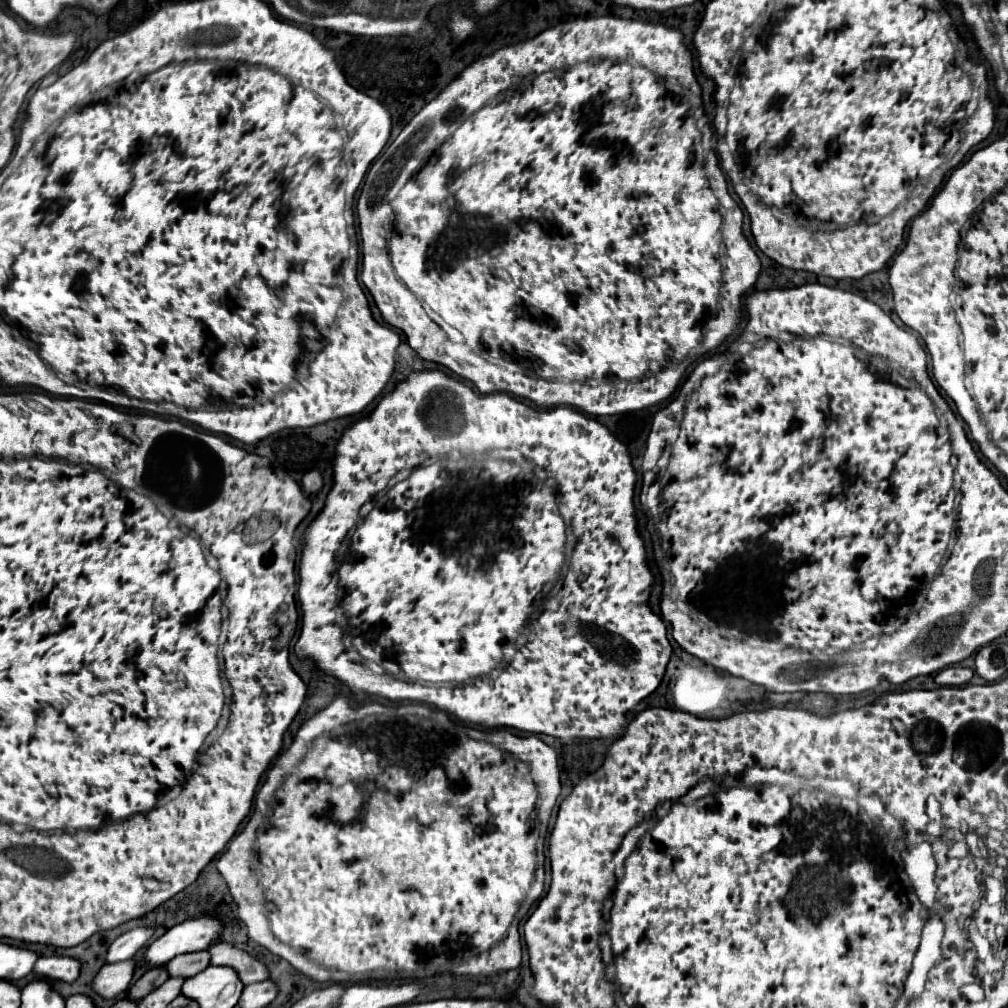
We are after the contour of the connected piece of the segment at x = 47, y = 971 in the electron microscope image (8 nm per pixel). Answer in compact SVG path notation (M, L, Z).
M52 955L52 957L40 957L34 965L34 971L40 979L48 979L48 981L60 979L60 981L72 983L78 979L80 967L82 967L82 963L78 963L78 959L74 959L74 957Z

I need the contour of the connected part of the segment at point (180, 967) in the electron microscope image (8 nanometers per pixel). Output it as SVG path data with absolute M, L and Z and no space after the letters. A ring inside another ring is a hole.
M194 951L194 953L174 957L166 967L170 971L170 977L176 977L176 975L192 977L192 975L200 973L202 969L206 969L208 965L210 965L210 953L208 951Z

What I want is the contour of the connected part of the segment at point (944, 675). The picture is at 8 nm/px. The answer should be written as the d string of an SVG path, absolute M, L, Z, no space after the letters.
M948 667L948 669L942 669L934 681L938 685L966 685L972 679L972 675L974 671L968 667Z

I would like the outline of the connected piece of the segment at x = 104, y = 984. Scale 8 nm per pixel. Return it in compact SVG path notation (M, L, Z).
M126 959L122 963L108 963L94 979L94 991L102 997L116 997L128 991L134 977L136 961Z

